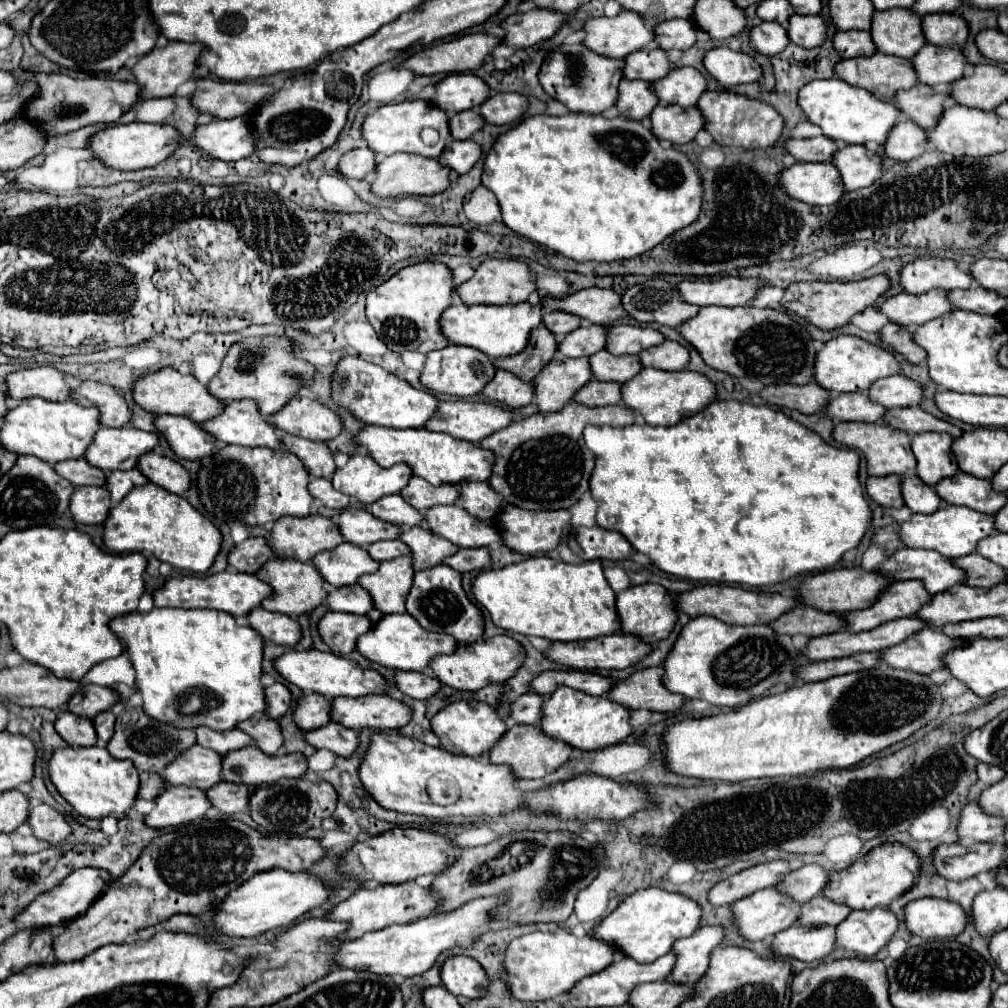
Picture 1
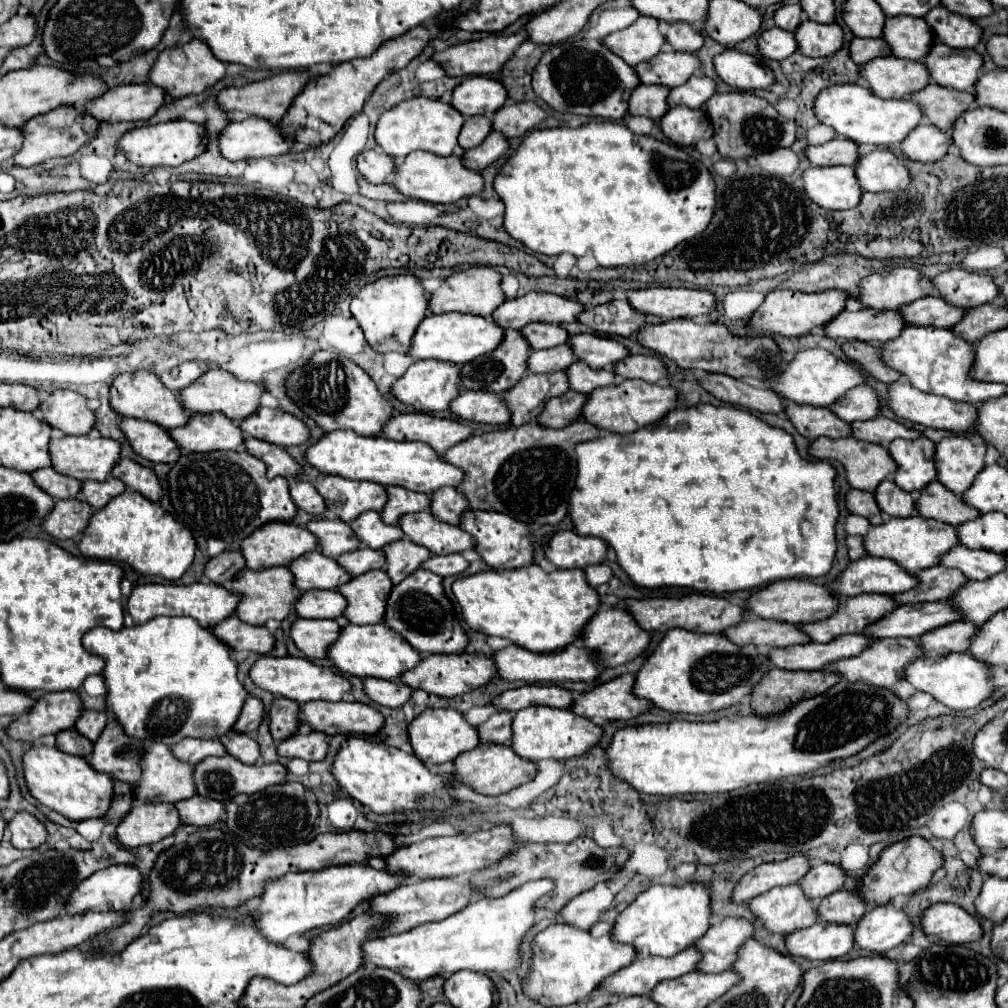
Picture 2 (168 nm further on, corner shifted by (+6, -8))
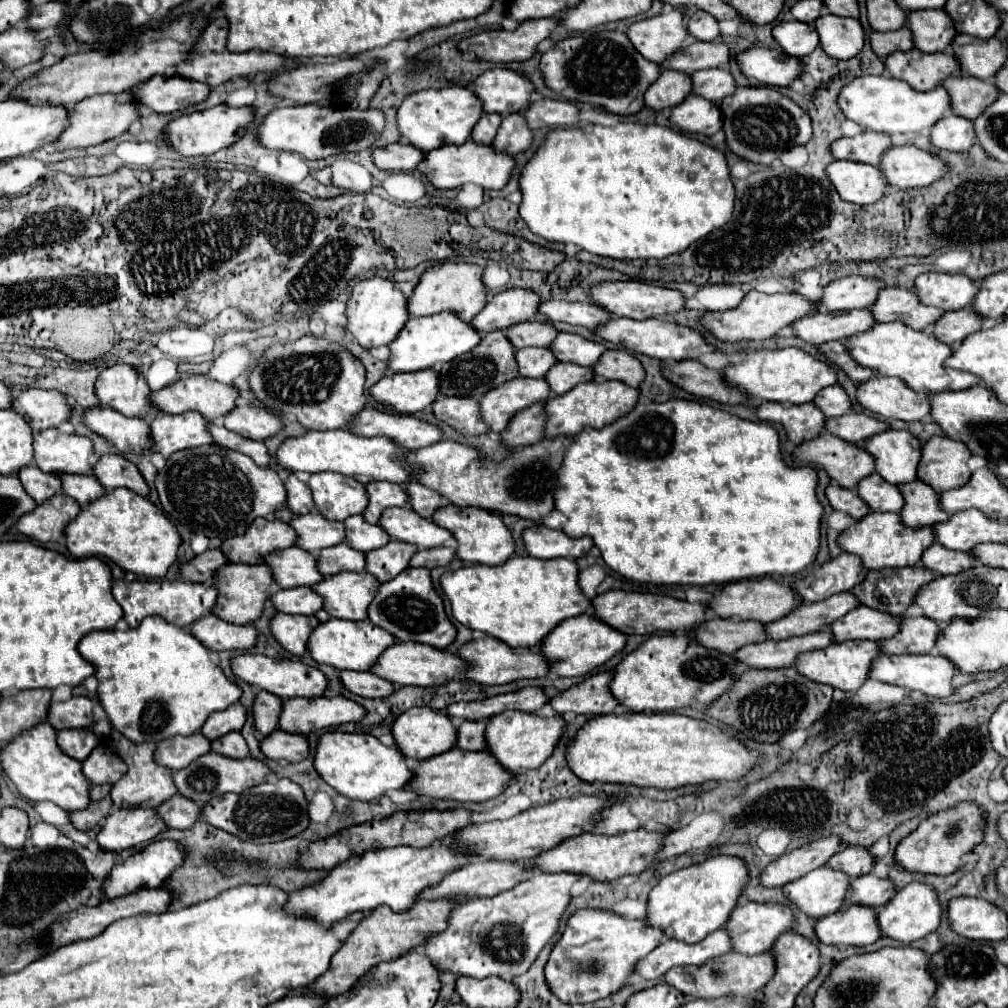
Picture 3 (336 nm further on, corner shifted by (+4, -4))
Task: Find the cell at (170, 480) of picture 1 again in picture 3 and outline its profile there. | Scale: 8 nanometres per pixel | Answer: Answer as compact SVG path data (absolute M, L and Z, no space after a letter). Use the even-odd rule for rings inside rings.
M116 454L102 456L94 464L94 476L108 490L124 486L124 488L130 488L130 490L138 492L140 496L150 494L150 488L148 488L144 476L140 474L140 470L130 460L126 460L124 456L116 456Z

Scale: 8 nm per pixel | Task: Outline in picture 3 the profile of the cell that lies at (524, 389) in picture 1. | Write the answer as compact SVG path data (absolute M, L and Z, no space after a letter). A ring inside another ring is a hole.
M438 396L432 408L436 418L454 426L462 434L478 436L490 430L482 420L478 400L470 396Z

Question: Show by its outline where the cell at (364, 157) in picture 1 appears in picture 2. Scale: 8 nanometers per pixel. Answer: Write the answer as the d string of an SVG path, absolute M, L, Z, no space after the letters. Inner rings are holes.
M364 150L358 156L358 170L368 182L382 184L394 174L396 160L380 150Z

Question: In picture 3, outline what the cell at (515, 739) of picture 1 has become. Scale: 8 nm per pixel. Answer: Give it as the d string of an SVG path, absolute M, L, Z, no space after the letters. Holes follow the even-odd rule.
M452 748L444 754L438 754L436 758L420 762L418 770L414 772L414 780L410 784L414 786L416 794L430 798L448 798L458 802L486 802L500 796L512 778L514 774L502 768L502 764L498 764L498 760L494 760L494 756L488 750L466 752L460 748Z

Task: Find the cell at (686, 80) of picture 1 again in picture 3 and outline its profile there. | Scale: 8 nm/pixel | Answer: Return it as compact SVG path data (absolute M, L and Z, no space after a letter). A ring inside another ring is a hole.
M722 68L698 70L690 78L692 78L692 94L702 96L716 104L736 90L734 78L730 76L728 70L722 70Z

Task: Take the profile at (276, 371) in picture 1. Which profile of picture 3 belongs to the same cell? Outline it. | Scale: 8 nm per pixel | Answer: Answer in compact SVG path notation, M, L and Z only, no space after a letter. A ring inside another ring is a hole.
M196 374L196 376L188 376L184 380L178 380L178 382L166 386L166 388L154 392L152 400L160 410L170 412L170 414L182 414L182 412L188 412L188 410L196 410L202 416L206 416L206 420L216 420L216 418L226 416L228 412L232 412L236 408L238 396L240 396L240 392L238 392L236 386L216 382L216 380L212 380L204 374Z

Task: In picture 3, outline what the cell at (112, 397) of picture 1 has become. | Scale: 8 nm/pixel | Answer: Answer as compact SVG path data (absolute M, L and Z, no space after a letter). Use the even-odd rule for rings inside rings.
M24 390L14 400L14 410L36 430L58 428L72 416L72 404L58 390Z

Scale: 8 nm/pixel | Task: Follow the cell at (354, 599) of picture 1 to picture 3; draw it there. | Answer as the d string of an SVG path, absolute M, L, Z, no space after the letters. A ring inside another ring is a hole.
M306 586L276 590L272 594L272 602L278 608L278 612L284 612L284 614L312 616L324 608L324 598Z

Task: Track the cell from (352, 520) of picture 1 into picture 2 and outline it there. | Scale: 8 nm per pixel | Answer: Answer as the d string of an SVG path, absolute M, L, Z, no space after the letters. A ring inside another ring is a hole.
M312 520L306 528L318 538L318 548L328 558L338 558L360 548L360 540L342 520Z

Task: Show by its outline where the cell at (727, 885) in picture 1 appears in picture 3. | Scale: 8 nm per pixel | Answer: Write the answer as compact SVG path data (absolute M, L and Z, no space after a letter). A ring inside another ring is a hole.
M826 836L820 840L814 840L806 846L800 846L778 860L770 862L762 874L760 874L760 884L766 888L780 888L820 866L826 864L826 860L840 848L840 838L838 836Z

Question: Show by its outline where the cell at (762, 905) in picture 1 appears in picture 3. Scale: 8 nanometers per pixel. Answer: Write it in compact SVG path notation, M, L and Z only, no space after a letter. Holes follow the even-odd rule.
M826 866L782 886L784 896L792 906L810 918L822 918L836 912L846 898L850 878Z

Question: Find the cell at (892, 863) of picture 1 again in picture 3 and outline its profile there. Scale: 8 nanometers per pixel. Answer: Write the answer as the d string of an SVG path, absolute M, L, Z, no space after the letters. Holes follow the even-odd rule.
M962 802L952 810L944 810L922 820L922 824L896 846L894 860L900 868L908 872L948 876L962 866L962 856L968 854L974 848L974 844L982 842L982 832L984 832L982 810L974 804Z

